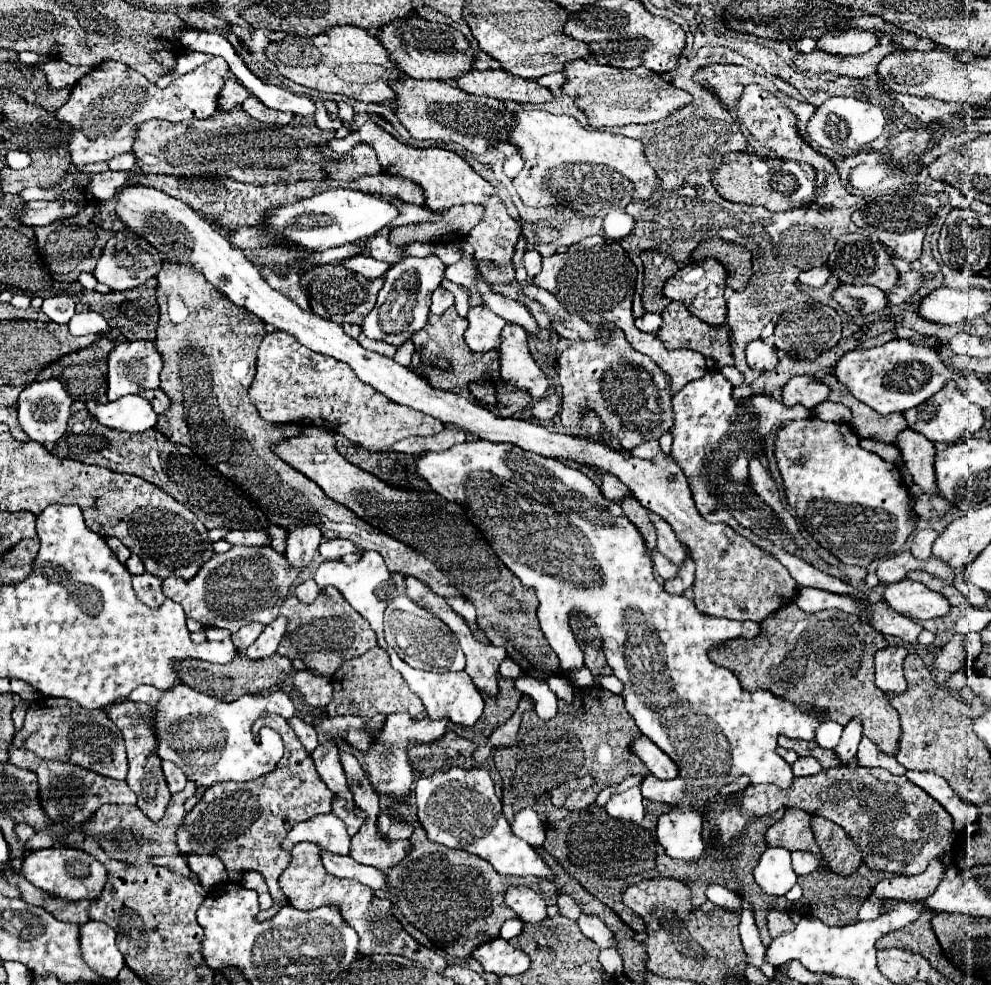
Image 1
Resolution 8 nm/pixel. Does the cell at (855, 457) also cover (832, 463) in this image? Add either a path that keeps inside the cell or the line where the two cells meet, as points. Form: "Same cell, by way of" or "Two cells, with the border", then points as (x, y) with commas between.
Same cell, by way of (844, 459)

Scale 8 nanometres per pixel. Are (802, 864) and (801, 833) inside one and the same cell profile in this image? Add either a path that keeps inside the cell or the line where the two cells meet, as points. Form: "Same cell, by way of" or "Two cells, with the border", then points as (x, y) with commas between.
Two cells, with the border (792, 852), (798, 850), (807, 850), (813, 852), (815, 855), (817, 855), (818, 860), (820, 861), (818, 866), (819, 869)

